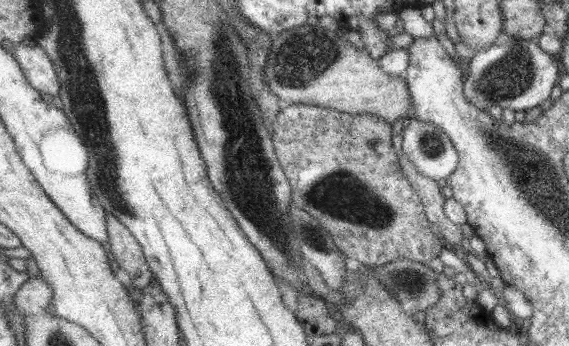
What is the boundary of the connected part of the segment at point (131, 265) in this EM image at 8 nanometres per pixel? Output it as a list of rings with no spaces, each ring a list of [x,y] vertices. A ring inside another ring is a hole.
[[[105,211],[105,218],[108,243],[118,268],[128,274],[133,288],[144,289],[153,276],[142,255],[142,248],[112,214]]]

